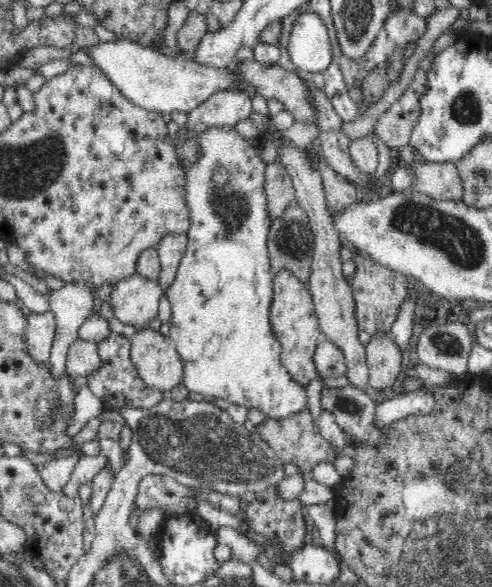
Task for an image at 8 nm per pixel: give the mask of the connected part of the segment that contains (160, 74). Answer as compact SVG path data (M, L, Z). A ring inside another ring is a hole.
M130 39L98 42L94 48L88 50L88 54L122 95L134 104L150 111L158 111L160 114L175 110L189 113L210 95L224 89L242 89L250 98L257 94L247 81L245 85L234 85L231 73L223 67L207 67L181 56L170 58ZM100 50L104 50L106 56L100 54Z

